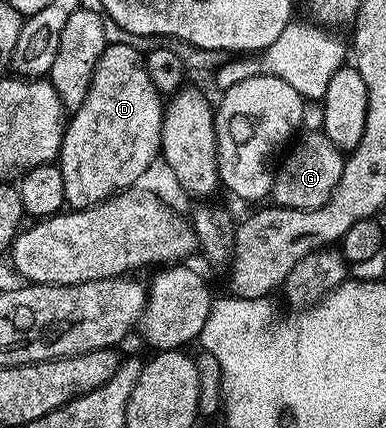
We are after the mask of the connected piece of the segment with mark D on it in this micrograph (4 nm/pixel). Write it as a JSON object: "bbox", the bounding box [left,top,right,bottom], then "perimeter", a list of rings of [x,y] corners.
{"bbox":[58,44,164,208],"perimeter":[[[108,44],[95,67],[89,94],[66,123],[58,166],[65,178],[66,207],[92,208],[136,187],[160,155],[164,97],[147,73],[144,53],[131,45]]]}

